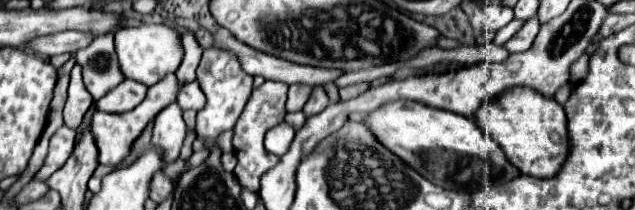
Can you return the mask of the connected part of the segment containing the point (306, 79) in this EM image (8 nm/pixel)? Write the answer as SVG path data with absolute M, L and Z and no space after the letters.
M230 37L228 41L214 43L214 45L232 51L238 57L242 69L248 75L252 75L252 77L262 75L264 79L282 81L282 83L288 83L288 85L306 83L306 85L314 85L316 87L316 85L324 85L328 81L334 81L338 75L342 75L342 71L336 71L336 69L320 69L320 67L296 65L292 61L286 61L286 59L280 59L280 57L274 57L274 55L256 51L252 47L246 47L236 37Z

